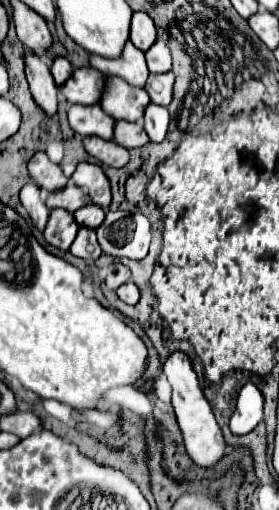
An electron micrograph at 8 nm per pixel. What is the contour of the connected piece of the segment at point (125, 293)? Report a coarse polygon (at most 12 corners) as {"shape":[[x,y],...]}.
{"shape":[[125,283],[117,289],[121,301],[135,305],[139,289],[135,283]]}

